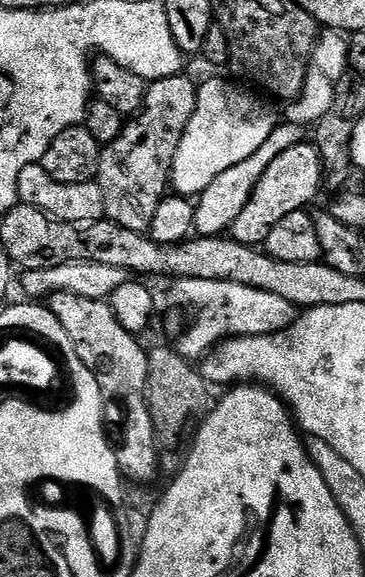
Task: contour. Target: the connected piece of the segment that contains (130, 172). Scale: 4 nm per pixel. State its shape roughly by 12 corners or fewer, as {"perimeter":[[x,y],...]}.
{"perimeter":[[182,73],[152,80],[101,148],[105,218],[148,232],[197,108]]}

